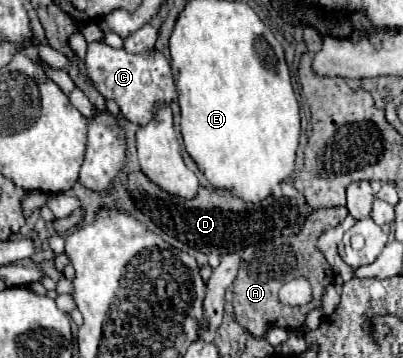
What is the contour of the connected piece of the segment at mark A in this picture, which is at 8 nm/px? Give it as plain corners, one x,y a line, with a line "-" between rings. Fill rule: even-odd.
321,208
313,210
311,216
305,222
305,228
287,238
275,238
271,244
265,246
249,246
243,252
243,260
239,266
239,274
233,282
233,308
235,308
235,318
241,324
243,330
247,330
255,338
265,338
269,328
289,328
289,330
303,330
305,316
321,306
321,296
325,288
333,282
333,270
325,256
315,248
315,238
325,232
331,226
341,224
347,218
347,208
-
293,276
307,276
307,280
313,286
313,300
303,306
303,308
291,308
283,306
277,298
279,282
283,278
293,278

